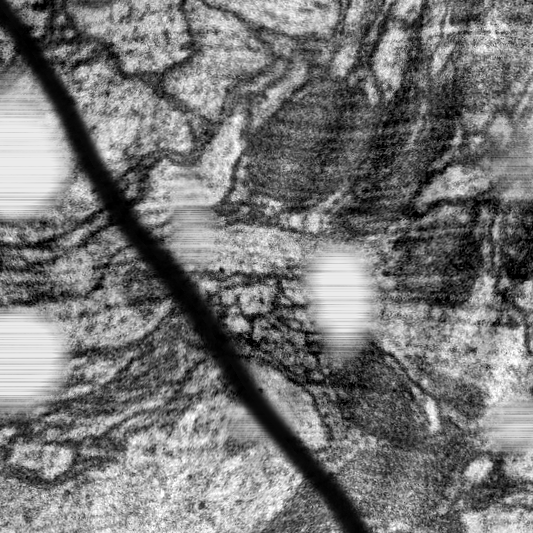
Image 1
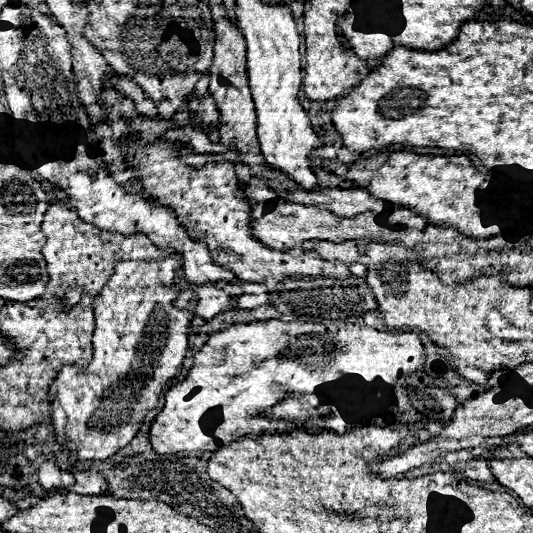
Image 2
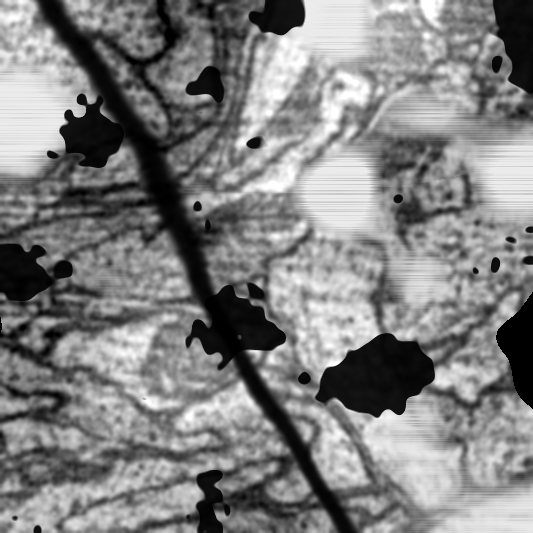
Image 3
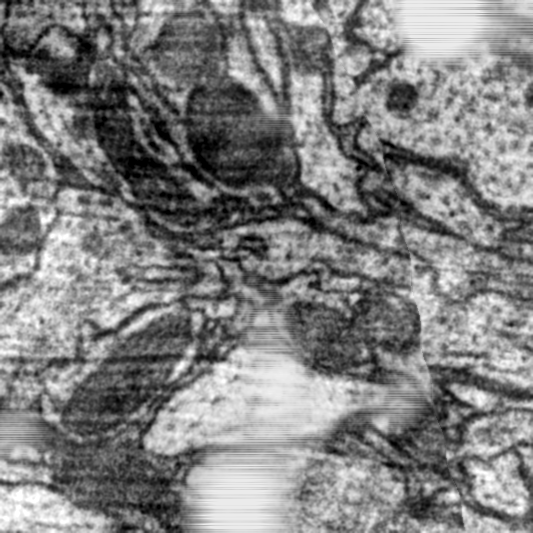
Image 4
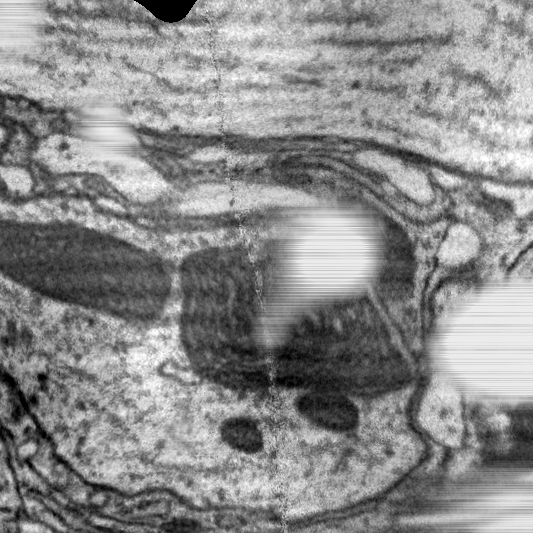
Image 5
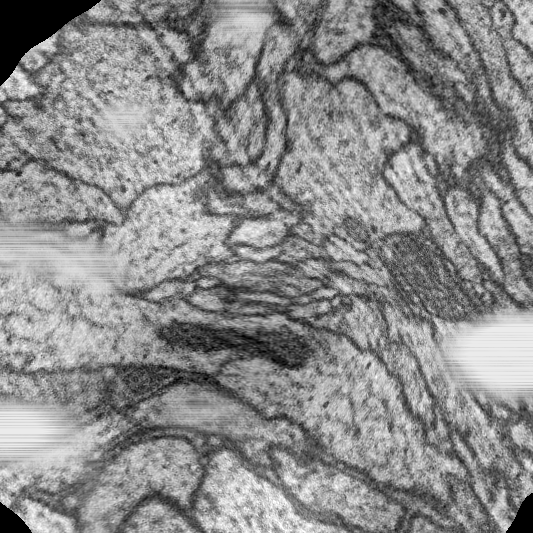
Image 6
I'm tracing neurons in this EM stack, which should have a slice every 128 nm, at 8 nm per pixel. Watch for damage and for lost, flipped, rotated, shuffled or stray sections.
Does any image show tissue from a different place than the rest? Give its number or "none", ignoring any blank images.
5

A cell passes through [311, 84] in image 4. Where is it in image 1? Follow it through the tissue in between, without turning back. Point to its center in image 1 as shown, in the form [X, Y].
[170, 189]

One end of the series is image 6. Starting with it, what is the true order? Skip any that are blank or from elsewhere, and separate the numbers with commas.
6, 3, 2, 4, 1

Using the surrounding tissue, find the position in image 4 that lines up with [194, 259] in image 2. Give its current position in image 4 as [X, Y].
[226, 272]

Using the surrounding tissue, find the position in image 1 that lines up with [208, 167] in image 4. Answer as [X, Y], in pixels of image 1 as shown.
[337, 174]

